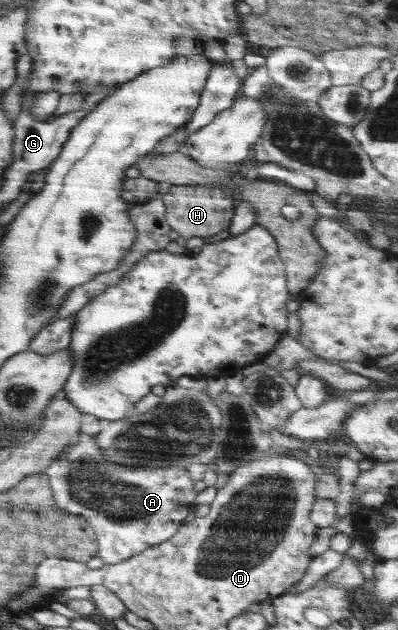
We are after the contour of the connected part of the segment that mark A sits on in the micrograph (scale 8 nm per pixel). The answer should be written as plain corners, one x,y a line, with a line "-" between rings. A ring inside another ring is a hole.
81,434
77,443
65,448
60,456
48,465
45,474
48,476
55,506
86,520
98,539
97,557
107,565
127,560
150,546
169,540
179,531
187,515
191,511
195,512
197,508
193,496
196,497
198,492
193,490
195,482
186,468
128,468
114,464
106,460
97,445
95,435

